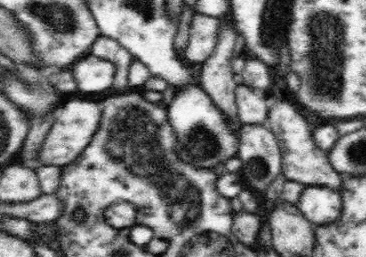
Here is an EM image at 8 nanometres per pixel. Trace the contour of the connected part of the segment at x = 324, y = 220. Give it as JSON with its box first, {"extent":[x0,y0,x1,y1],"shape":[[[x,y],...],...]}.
{"extent":[296,185,344,226],"shape":[[[311,185],[305,186],[296,206],[310,222],[316,226],[328,226],[340,218],[344,209],[341,194],[329,187]]]}

